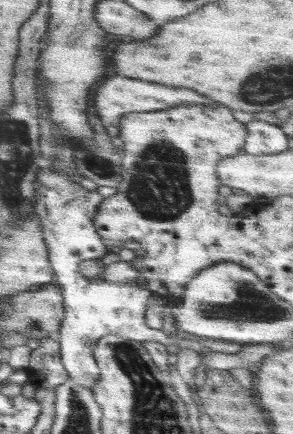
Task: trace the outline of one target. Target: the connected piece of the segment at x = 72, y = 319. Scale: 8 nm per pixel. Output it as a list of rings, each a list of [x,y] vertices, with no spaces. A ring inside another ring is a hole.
[[[43,163],[42,170],[36,179],[34,212],[37,213],[41,221],[42,236],[47,249],[49,249],[49,262],[53,267],[53,271],[55,271],[54,283],[61,287],[61,293],[63,293],[64,297],[65,316],[63,321],[61,321],[56,337],[60,346],[61,362],[68,378],[71,378],[75,384],[89,389],[97,384],[101,373],[99,373],[95,357],[93,357],[93,348],[99,338],[108,334],[119,334],[142,343],[161,342],[165,346],[174,344],[177,340],[197,340],[197,335],[193,336],[193,333],[181,329],[177,329],[175,335],[171,334],[169,336],[163,331],[163,328],[153,329],[147,326],[144,318],[151,303],[152,293],[149,291],[149,288],[141,288],[137,282],[124,284],[85,278],[79,272],[79,263],[87,259],[101,258],[110,249],[104,244],[101,236],[97,235],[96,226],[93,223],[95,216],[100,212],[100,205],[103,199],[97,192],[89,192],[79,183],[71,183],[62,173],[53,171]]]

